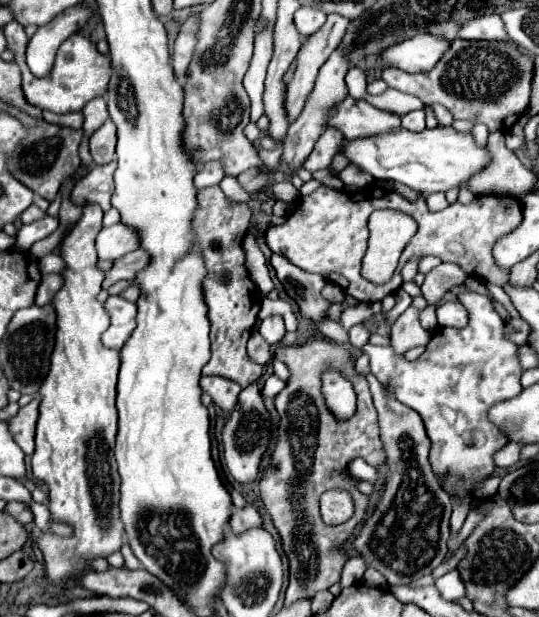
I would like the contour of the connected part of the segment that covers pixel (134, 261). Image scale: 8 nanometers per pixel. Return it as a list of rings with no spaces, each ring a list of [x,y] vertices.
[[[134,250],[126,254],[122,260],[114,262],[112,268],[106,272],[106,280],[104,280],[106,290],[118,280],[134,280],[136,272],[142,270],[142,266],[146,266],[146,254],[142,254],[142,250]]]

